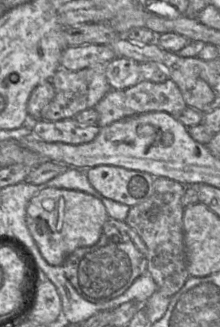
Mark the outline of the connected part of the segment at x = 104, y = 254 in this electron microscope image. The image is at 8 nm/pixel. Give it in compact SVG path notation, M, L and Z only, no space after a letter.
M108 218L99 240L92 246L79 247L62 263L65 276L87 301L97 304L122 295L133 282L147 272L147 247L125 221Z

